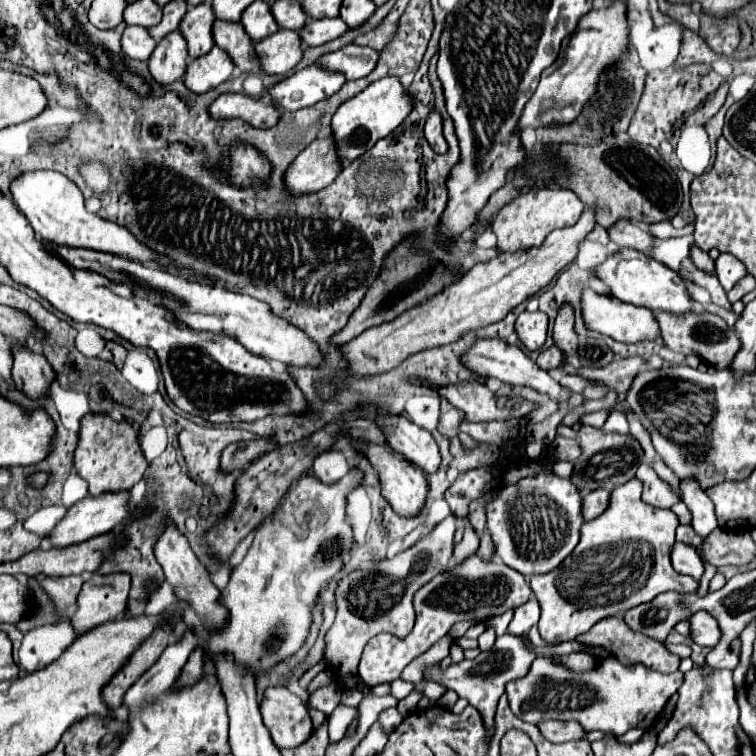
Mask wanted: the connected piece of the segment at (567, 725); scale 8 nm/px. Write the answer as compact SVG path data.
M545 720L539 724L541 734L551 740L551 742L569 742L569 740L579 740L587 732L581 728L579 722L559 722L559 720Z

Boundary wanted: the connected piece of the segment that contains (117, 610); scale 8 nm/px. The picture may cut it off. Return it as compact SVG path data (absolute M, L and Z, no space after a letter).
M125 572L117 574L93 574L85 580L79 598L77 612L71 624L77 632L85 632L103 622L119 620L127 608L131 578Z

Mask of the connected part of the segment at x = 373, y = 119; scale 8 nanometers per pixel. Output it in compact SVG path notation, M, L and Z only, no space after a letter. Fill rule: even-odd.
M381 78L375 84L369 84L363 92L347 100L331 120L331 134L335 140L335 150L341 162L353 162L363 152L371 150L375 142L391 134L411 112L411 98L403 90L399 78Z

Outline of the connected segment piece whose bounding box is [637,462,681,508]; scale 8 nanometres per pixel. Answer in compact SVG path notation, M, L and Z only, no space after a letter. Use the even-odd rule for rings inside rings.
M639 464L637 478L643 482L643 500L657 508L671 508L681 498L671 490L667 482L663 482L649 464Z

